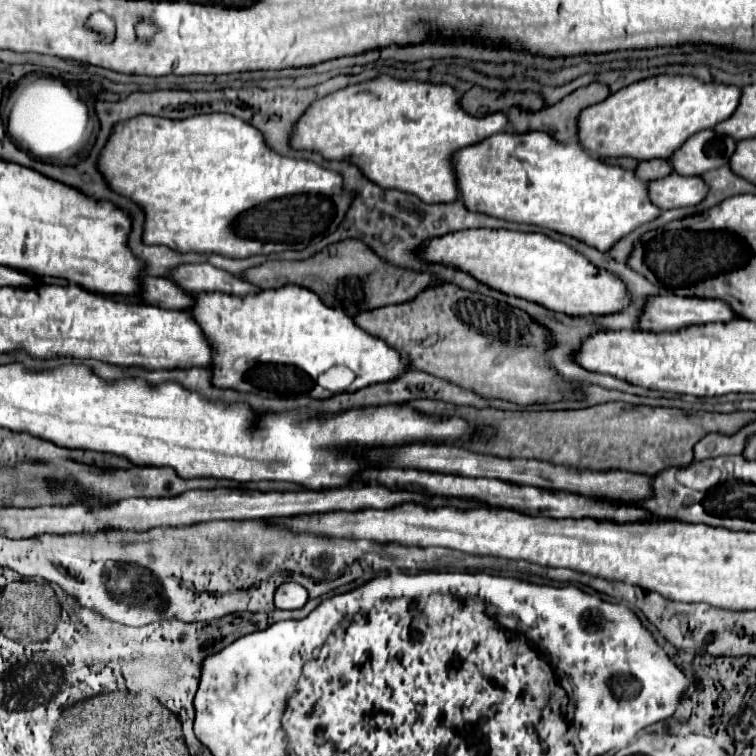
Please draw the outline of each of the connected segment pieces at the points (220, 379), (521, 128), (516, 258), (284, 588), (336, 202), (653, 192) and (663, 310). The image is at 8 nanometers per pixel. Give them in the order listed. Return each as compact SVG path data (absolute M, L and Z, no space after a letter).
M283 286L275 290L263 290L259 296L227 296L221 292L201 292L193 294L195 304L191 306L191 314L195 322L203 328L211 350L215 352L211 360L211 384L215 388L231 388L237 392L249 392L263 398L283 398L283 396L299 396L299 372L305 372L313 384L319 374L329 370L335 364L343 364L353 370L355 380L349 386L349 392L361 390L365 386L387 382L403 374L407 362L389 348L383 340L363 332L355 322L341 310L325 306L319 296L301 286Z
M593 82L593 84L589 84L589 86L583 86L583 88L579 88L579 90L575 90L575 92L571 92L569 96L565 96L561 102L557 102L557 104L553 104L553 106L545 106L545 108L541 108L541 110L537 110L537 112L523 112L523 110L519 110L519 108L511 108L511 110L507 110L505 112L505 116L507 116L507 120L509 120L509 124L511 124L511 130L515 130L515 132L533 132L533 130L539 130L539 132L547 132L547 134L551 134L551 136L555 136L559 142L563 142L563 144L571 144L571 140L577 140L577 130L575 130L575 126L577 126L577 116L579 116L579 112L583 110L583 108L587 108L587 106L593 106L593 104L599 104L601 100L605 100L609 96L609 90L607 90L607 86L603 86L603 84L599 84L599 82Z
M489 228L449 232L423 244L423 260L453 266L501 294L523 298L567 316L603 316L629 304L627 286L615 274L595 268L579 252L545 234Z
M295 582L281 584L275 590L275 608L279 610L297 610L307 602L307 590Z
M201 114L185 120L169 120L169 118L159 118L159 116L135 116L131 120L115 124L111 130L111 136L107 144L103 146L103 152L99 154L97 160L97 170L105 178L107 186L115 190L121 196L129 196L137 206L143 208L145 212L145 224L143 224L143 244L163 244L171 250L177 252L201 252L201 254L223 254L229 258L249 258L255 254L277 254L283 250L301 250L305 246L317 244L321 238L327 234L335 232L337 226L341 224L349 204L351 204L351 194L343 190L341 186L341 176L337 172L325 170L309 160L293 160L293 158L283 158L269 150L263 142L261 132L253 128L251 124L245 124L243 120L227 114Z
M673 172L671 176L665 176L663 180L649 182L647 192L651 196L651 202L657 208L671 210L671 208L699 204L707 194L707 186L697 176L691 178L691 176L681 176Z
M655 294L647 298L639 316L639 328L649 332L679 330L691 324L707 322L729 322L733 310L721 300L709 298L683 298L675 294Z

